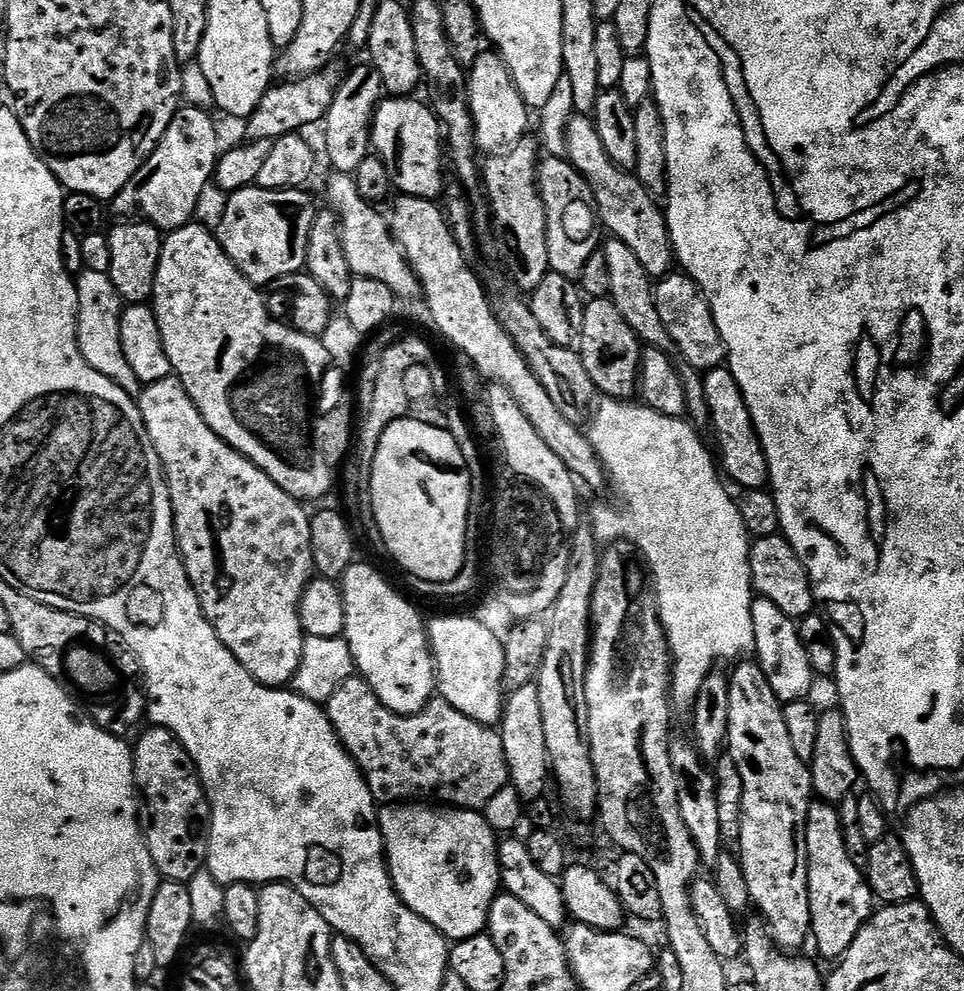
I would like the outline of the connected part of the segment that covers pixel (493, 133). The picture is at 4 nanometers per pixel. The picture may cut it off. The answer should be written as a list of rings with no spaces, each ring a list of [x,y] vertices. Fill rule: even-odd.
[[[492,50],[481,51],[480,57],[467,69],[467,96],[473,120],[477,149],[484,154],[499,154],[525,139],[530,110],[514,86],[508,67]]]

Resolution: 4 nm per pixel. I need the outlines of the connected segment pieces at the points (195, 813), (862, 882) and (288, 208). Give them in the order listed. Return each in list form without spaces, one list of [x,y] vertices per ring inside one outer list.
[[[155,726],[145,727],[145,732],[137,738],[132,748],[132,765],[134,778],[142,804],[148,807],[146,812],[146,839],[150,858],[154,862],[157,873],[165,881],[172,881],[187,885],[205,867],[208,859],[208,830],[210,827],[210,809],[208,798],[204,795],[204,785],[196,773],[194,762],[190,754],[186,754],[184,747],[172,732]]]
[[[814,802],[808,807],[806,854],[808,855],[808,893],[812,915],[811,939],[816,940],[819,959],[839,961],[850,942],[862,930],[874,911],[874,897],[859,863],[852,861],[844,841],[844,824],[833,805]]]
[[[251,187],[243,188],[237,192],[231,193],[227,197],[228,200],[224,204],[224,213],[220,216],[220,225],[215,225],[214,235],[217,240],[220,241],[222,250],[226,250],[226,254],[230,258],[230,262],[234,262],[234,266],[239,272],[244,275],[249,282],[257,286],[265,286],[264,284],[272,284],[275,282],[283,281],[285,276],[295,276],[297,272],[301,271],[305,267],[308,258],[308,235],[312,229],[312,224],[316,221],[318,215],[318,208],[312,205],[312,200],[307,196],[307,191],[298,188],[287,188],[279,192],[278,190],[266,190],[265,188]]]

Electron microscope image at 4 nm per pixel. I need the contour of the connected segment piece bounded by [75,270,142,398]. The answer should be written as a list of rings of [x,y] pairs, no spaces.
[[[87,270],[75,277],[76,289],[78,290],[78,322],[76,323],[76,337],[80,343],[82,358],[98,374],[110,378],[126,394],[133,398],[139,397],[142,385],[138,378],[134,378],[134,370],[130,370],[130,362],[126,362],[126,354],[122,354],[122,334],[120,333],[120,313],[122,301],[118,290],[114,290],[114,282],[108,274],[98,274]]]

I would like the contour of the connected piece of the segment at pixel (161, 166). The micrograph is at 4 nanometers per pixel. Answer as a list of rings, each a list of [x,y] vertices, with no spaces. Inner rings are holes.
[[[181,106],[177,108],[170,126],[166,126],[166,134],[158,142],[158,146],[146,158],[146,162],[122,186],[120,193],[110,202],[110,212],[121,221],[146,220],[154,227],[160,229],[161,233],[176,232],[179,228],[185,228],[187,224],[193,223],[196,207],[204,196],[208,184],[213,183],[216,175],[216,162],[220,158],[222,145],[220,145],[220,132],[212,121],[213,113],[203,108]]]

